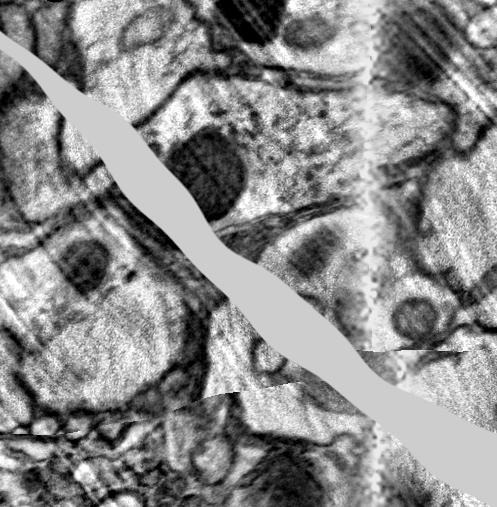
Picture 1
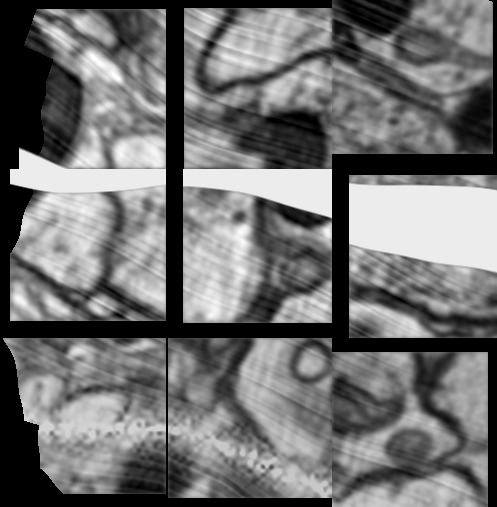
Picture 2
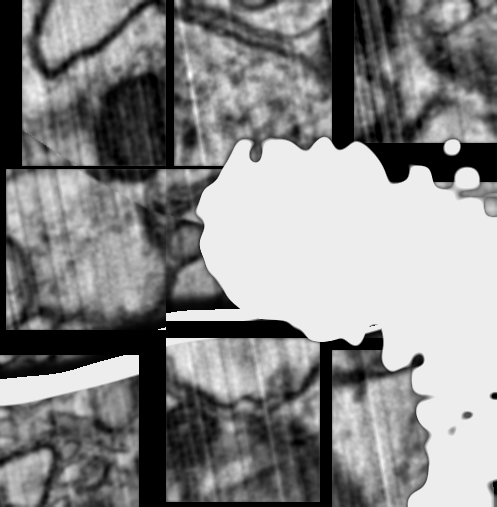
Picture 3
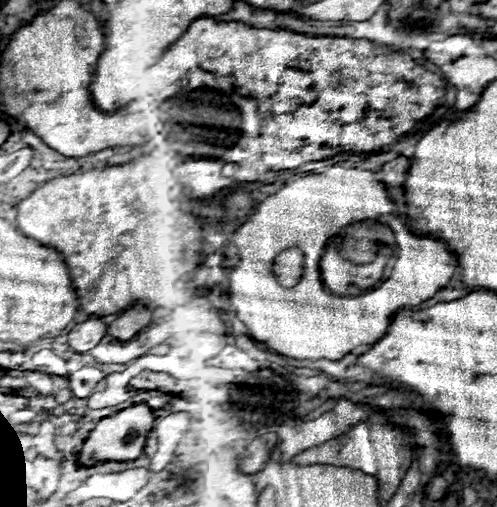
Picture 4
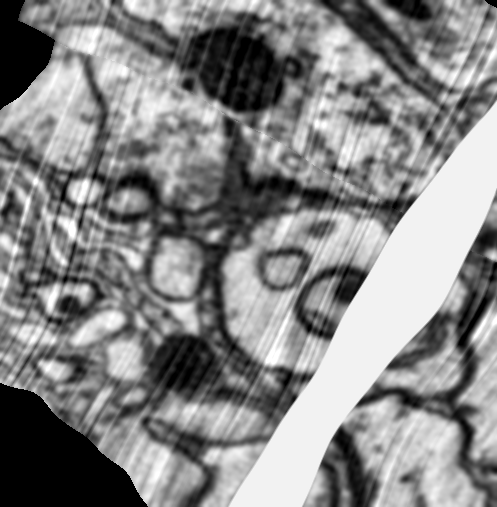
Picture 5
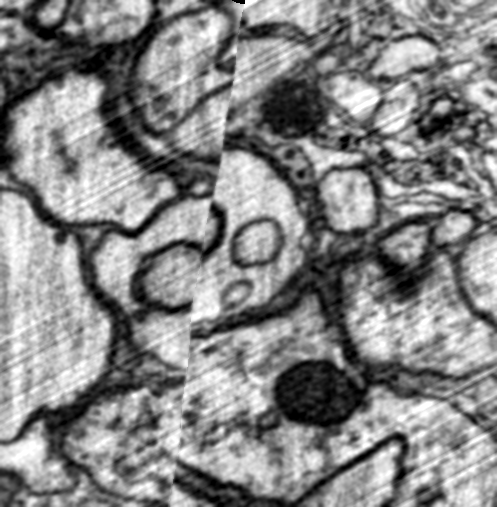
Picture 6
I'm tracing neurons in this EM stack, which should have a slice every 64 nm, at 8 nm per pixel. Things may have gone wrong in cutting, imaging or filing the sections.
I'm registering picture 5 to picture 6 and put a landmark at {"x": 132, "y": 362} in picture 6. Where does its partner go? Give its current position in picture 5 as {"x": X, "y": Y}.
{"x": 477, "y": 281}

